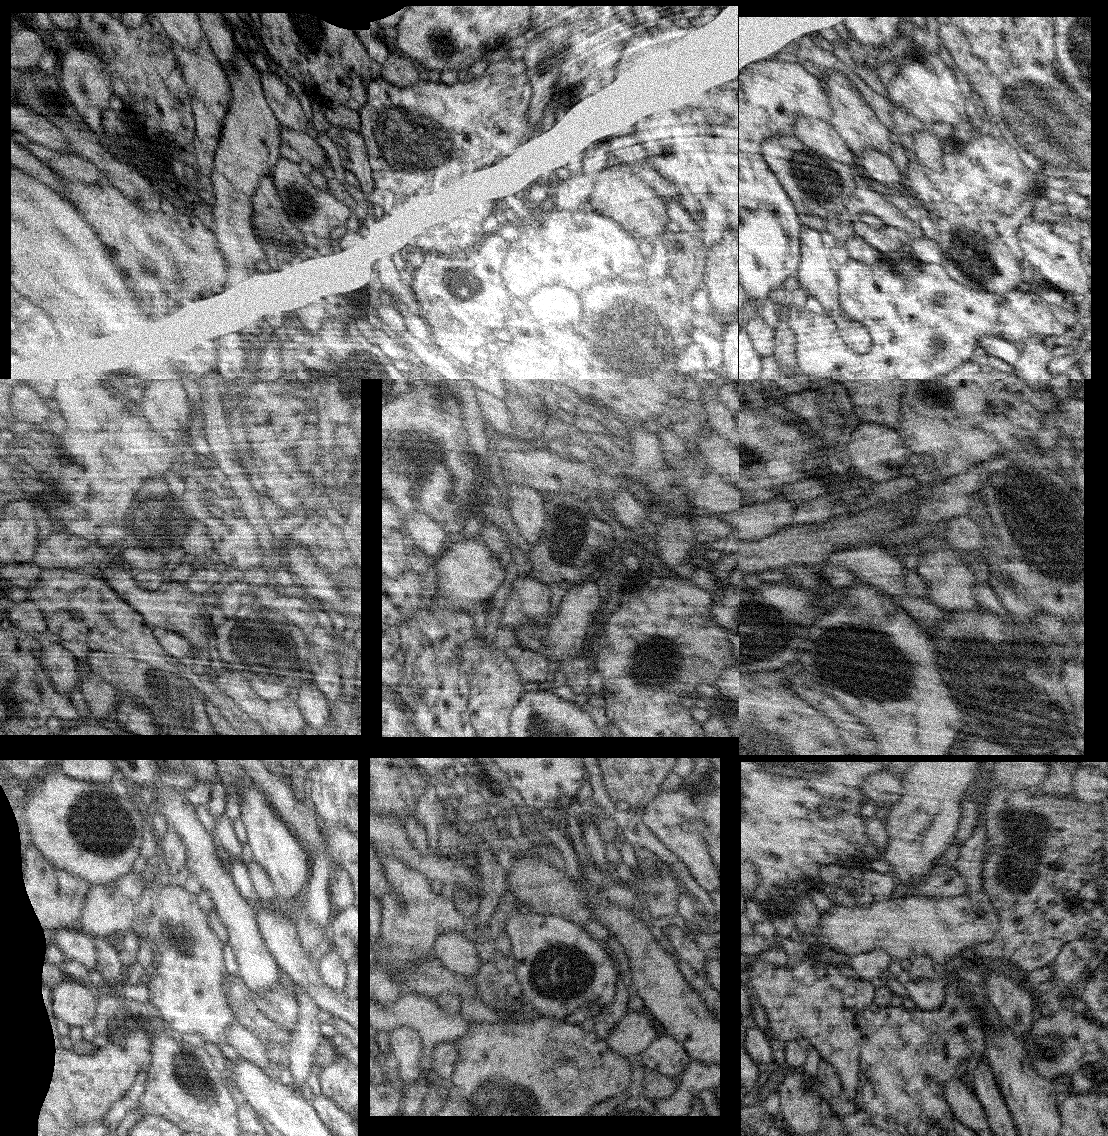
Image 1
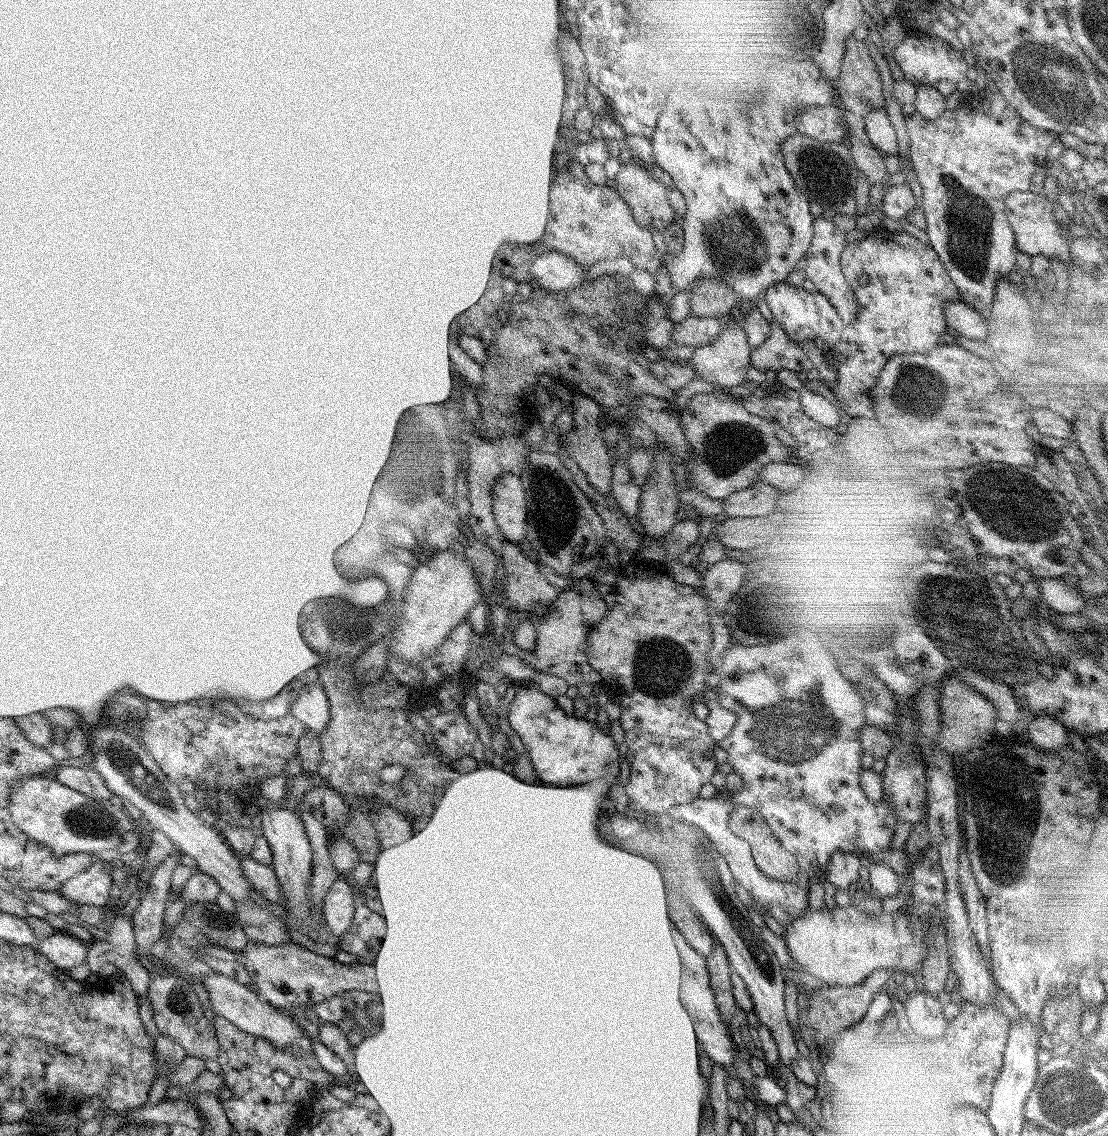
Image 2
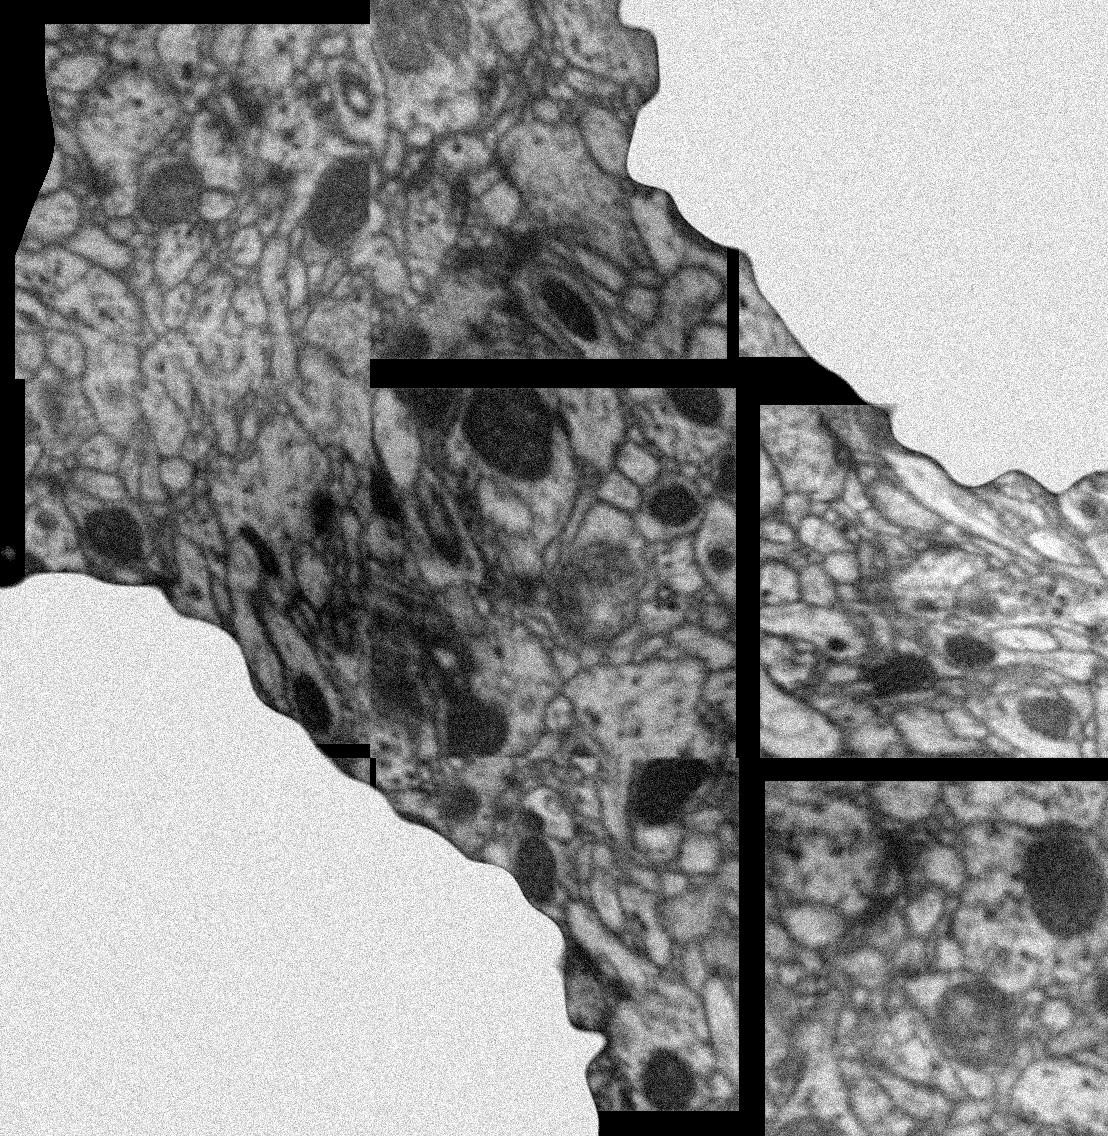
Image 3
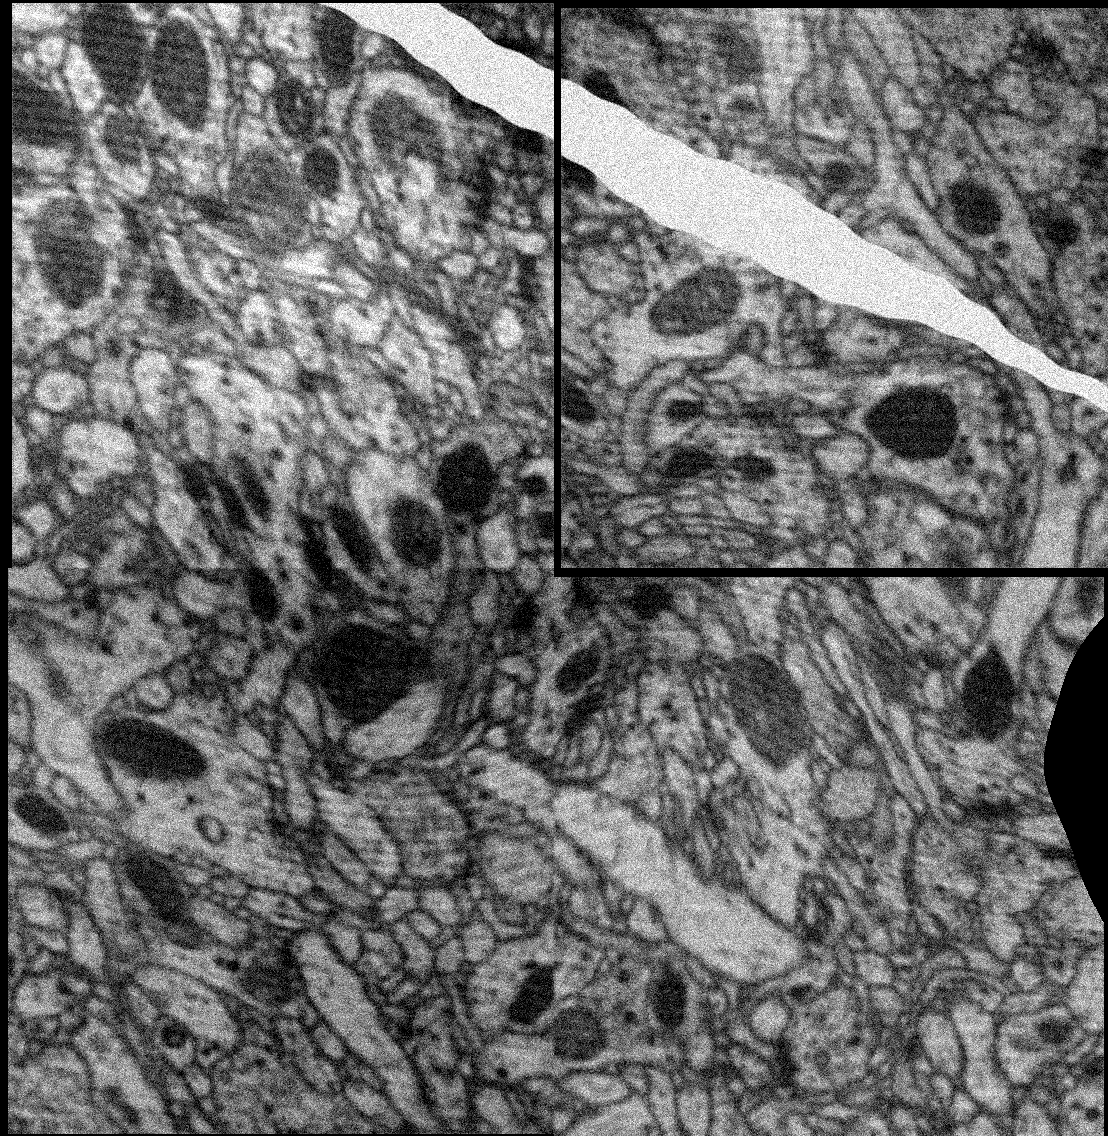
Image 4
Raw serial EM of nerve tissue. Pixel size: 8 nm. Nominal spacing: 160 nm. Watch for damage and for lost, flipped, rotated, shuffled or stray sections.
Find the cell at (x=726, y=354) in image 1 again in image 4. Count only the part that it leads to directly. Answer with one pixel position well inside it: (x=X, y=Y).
(x=676, y=412)

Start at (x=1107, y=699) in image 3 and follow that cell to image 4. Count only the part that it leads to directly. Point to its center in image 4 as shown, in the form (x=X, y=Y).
(x=692, y=1103)

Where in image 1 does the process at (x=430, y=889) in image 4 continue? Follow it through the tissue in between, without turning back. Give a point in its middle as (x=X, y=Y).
(x=454, y=952)

